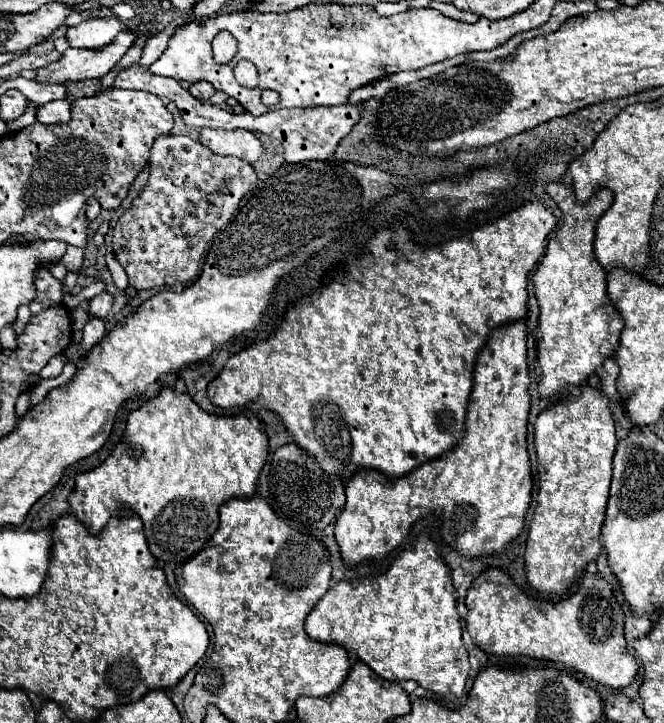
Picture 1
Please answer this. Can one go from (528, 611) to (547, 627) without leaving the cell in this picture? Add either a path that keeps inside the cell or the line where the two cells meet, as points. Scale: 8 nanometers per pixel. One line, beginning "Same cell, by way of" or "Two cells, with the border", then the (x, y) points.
Same cell, by way of (539, 618)

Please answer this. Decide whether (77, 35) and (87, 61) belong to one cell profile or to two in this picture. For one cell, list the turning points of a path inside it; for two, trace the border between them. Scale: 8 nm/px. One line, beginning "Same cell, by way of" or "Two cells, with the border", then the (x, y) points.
Two cells, with the border (70, 49), (101, 51), (103, 48), (114, 44), (121, 32), (133, 34)

